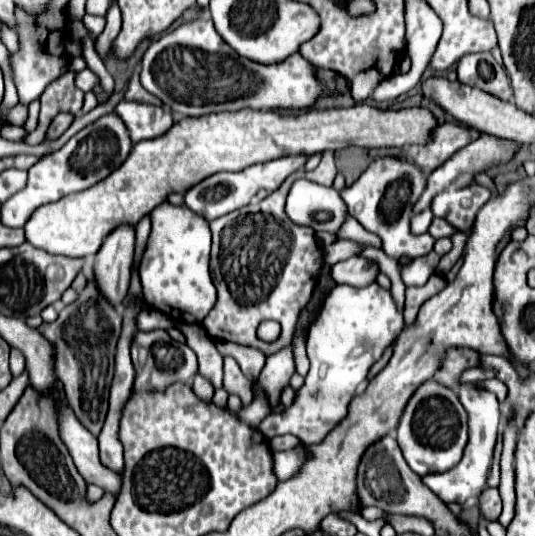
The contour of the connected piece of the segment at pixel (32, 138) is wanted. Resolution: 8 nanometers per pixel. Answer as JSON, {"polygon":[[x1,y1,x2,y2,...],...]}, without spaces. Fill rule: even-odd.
{"polygon":[[66,72,60,78,56,78,40,96,42,108,40,108,40,118,38,118,36,130,26,134,22,142,32,144,32,146,40,144,46,138,46,130,48,130,50,122,54,120,54,116,58,112,80,112,82,100,84,100,84,92,80,92,74,86,74,72]]}

